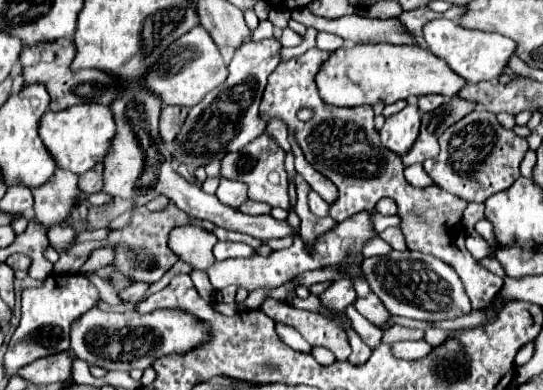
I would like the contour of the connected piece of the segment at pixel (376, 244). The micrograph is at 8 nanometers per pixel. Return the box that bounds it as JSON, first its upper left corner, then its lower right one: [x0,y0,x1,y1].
[362,236,391,258]

